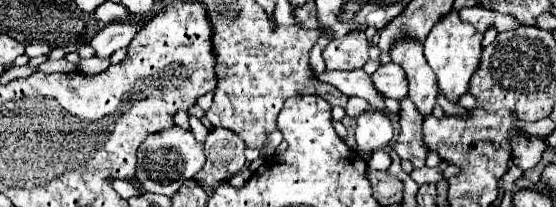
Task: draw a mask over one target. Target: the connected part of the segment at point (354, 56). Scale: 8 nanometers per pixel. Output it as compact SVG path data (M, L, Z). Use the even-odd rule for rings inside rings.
M350 32L342 38L332 40L324 52L326 70L352 70L362 68L368 60L368 42L364 32Z

